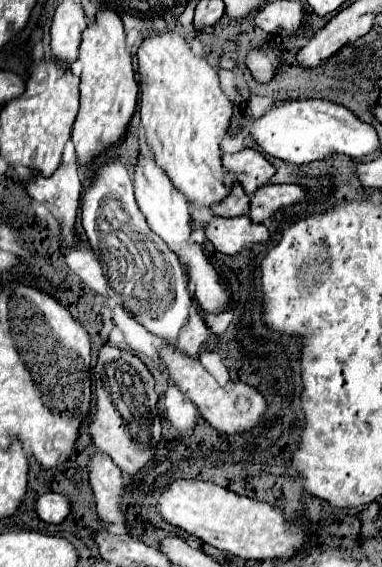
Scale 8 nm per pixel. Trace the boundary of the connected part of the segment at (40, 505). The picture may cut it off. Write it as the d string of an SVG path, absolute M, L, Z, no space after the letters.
M46 493L36 499L36 515L44 523L62 523L70 513L70 501L60 493Z

